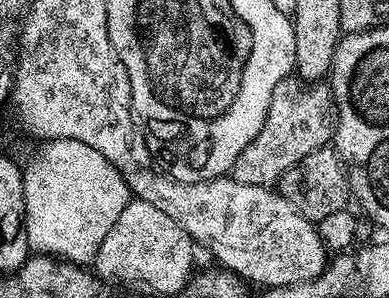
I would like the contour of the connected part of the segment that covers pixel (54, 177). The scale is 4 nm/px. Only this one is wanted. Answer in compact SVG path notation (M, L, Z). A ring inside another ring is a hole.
M51 139L43 147L46 148L30 164L25 164L22 173L22 180L24 181L24 205L26 206L24 234L28 237L28 245L30 246L31 252L39 255L52 255L64 259L68 263L77 263L79 265L89 264L100 249L100 241L104 241L104 237L108 237L108 229L112 229L112 225L116 225L116 217L120 217L120 213L124 213L126 204L131 198L130 188L122 180L122 174L103 155L96 153L96 149L92 149L92 145L84 145L84 141Z

